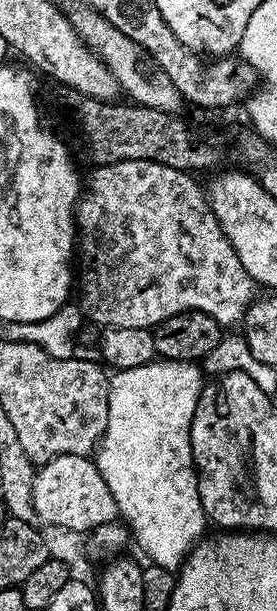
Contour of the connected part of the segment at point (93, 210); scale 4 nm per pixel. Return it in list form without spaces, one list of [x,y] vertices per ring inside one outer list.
[[[118,161],[117,163],[102,163],[91,168],[92,176],[87,176],[82,187],[82,194],[76,201],[76,237],[78,240],[78,263],[84,268],[78,271],[78,291],[81,291],[78,306],[84,312],[84,318],[89,324],[97,323],[97,328],[125,327],[134,329],[142,327],[154,329],[162,321],[174,317],[183,311],[201,311],[210,316],[214,322],[227,325],[239,324],[244,318],[246,309],[251,305],[257,294],[257,284],[253,283],[250,273],[242,269],[242,261],[238,261],[238,253],[230,245],[226,233],[218,225],[214,213],[208,204],[208,197],[203,186],[195,183],[193,176],[187,171],[170,169],[170,165],[162,165],[154,161]]]

